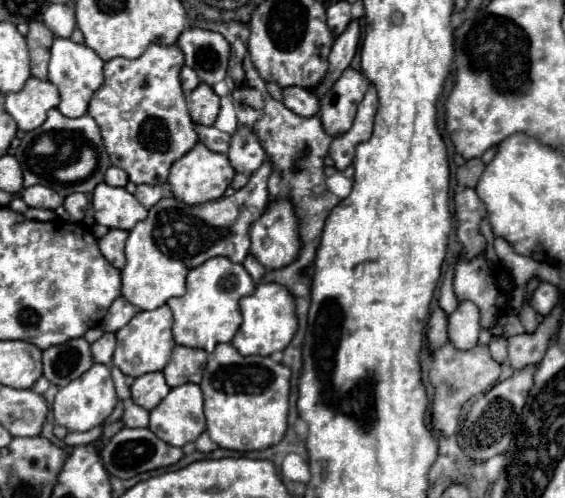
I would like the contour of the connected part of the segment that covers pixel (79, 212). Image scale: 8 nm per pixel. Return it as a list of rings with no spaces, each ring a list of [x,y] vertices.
[[[80,192],[70,194],[70,196],[64,200],[64,208],[66,208],[66,212],[70,214],[70,218],[72,218],[74,222],[84,220],[86,208],[88,208],[88,198],[86,198],[86,194],[80,194]]]

